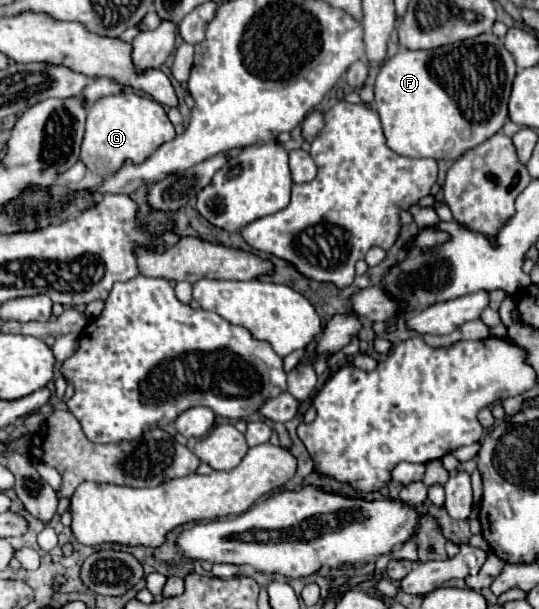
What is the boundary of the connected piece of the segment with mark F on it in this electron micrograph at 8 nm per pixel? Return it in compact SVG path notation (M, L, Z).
M491 31L479 37L443 45L431 51L401 49L389 57L375 81L373 107L381 117L387 145L405 157L431 157L431 159L459 159L467 149L481 145L493 137L507 119L507 101L511 95L511 83L515 79L515 61L505 49L503 41Z

